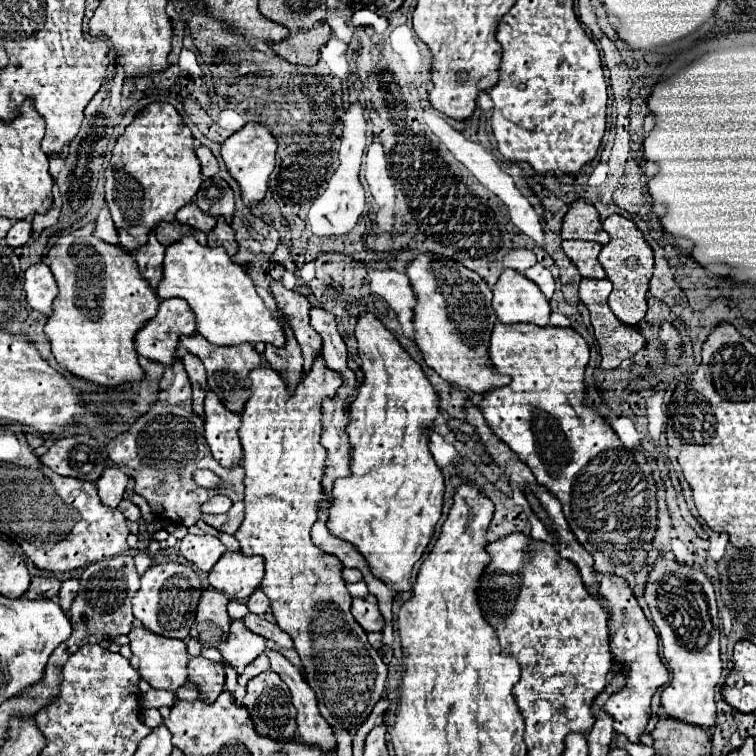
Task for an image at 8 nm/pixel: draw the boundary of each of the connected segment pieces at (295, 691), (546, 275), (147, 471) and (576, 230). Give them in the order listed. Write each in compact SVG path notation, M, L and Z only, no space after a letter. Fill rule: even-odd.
M266 650L266 656L270 658L272 670L288 684L288 688L292 692L292 700L294 700L294 706L298 710L296 722L298 722L300 740L308 746L318 746L324 754L334 750L336 748L334 732L328 726L328 722L324 722L324 718L320 716L316 696L314 696L312 688L308 688L300 670L296 666L292 666L276 650Z
M534 264L532 268L528 268L524 272L526 278L530 278L532 282L538 284L538 288L546 294L546 298L552 298L552 292L554 292L554 278L550 274L548 268L544 268L542 264Z
M178 358L172 366L166 366L166 372L160 380L160 394L156 398L156 404L146 414L142 414L124 434L118 434L114 440L110 440L108 456L114 464L126 464L130 468L136 482L134 492L146 498L156 518L176 522L186 528L202 518L218 532L234 534L244 518L245 471L240 465L230 469L223 468L211 454L206 454L208 446L204 438L204 422L192 412L192 388L182 360ZM197 468L211 469L218 474L221 480L216 488L202 488L192 480L192 472ZM218 494L228 496L232 500L232 508L222 516L204 516L200 512L200 506L208 498Z
M576 200L570 204L568 214L564 216L562 224L562 238L564 240L594 240L598 244L608 244L610 236L604 232L600 216L592 204L586 200Z

